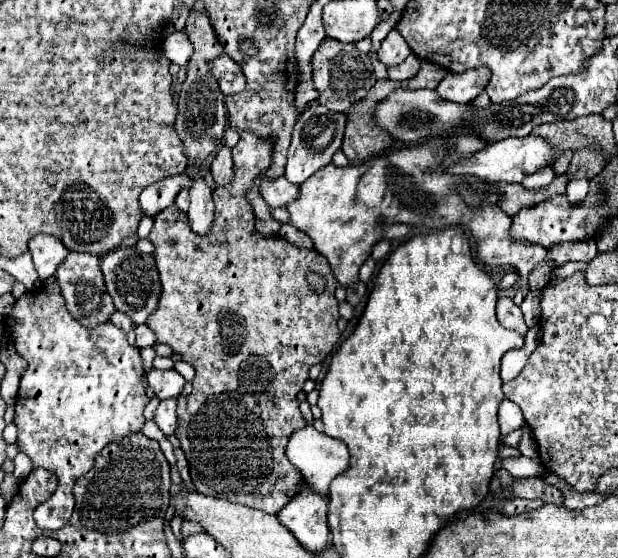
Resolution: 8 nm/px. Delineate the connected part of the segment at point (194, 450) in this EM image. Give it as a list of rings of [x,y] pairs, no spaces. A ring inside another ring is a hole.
[[[240,134],[240,142],[232,148],[232,158],[234,158],[234,180],[232,184],[228,186],[222,186],[222,188],[216,188],[214,190],[214,204],[216,204],[216,218],[214,218],[214,224],[212,224],[212,230],[208,232],[208,236],[200,238],[198,234],[192,234],[188,230],[188,216],[186,214],[180,214],[180,210],[176,210],[176,206],[168,206],[166,210],[162,210],[160,214],[156,214],[154,218],[154,228],[150,232],[150,240],[154,242],[156,246],[156,252],[154,252],[154,258],[156,258],[156,264],[158,264],[158,272],[160,272],[160,278],[162,278],[162,296],[160,296],[160,304],[156,308],[154,314],[148,316],[148,326],[156,332],[158,336],[158,342],[160,344],[168,344],[172,346],[172,350],[182,358],[186,360],[188,364],[194,366],[196,370],[196,376],[192,380],[194,384],[194,392],[186,398],[178,398],[178,428],[176,428],[176,438],[180,440],[180,448],[184,450],[186,458],[188,458],[188,464],[190,464],[190,476],[192,476],[192,482],[194,482],[194,488],[196,492],[200,494],[206,494],[206,496],[214,496],[214,498],[222,498],[222,500],[232,500],[232,502],[240,502],[240,504],[246,504],[250,508],[258,508],[258,510],[264,510],[268,514],[278,514],[294,496],[296,492],[300,490],[300,486],[304,484],[302,480],[302,474],[300,470],[296,470],[292,466],[292,462],[288,460],[286,456],[286,444],[288,444],[288,438],[306,426],[306,420],[302,418],[300,410],[298,410],[298,392],[302,390],[304,382],[308,380],[308,374],[310,374],[310,368],[316,364],[316,362],[322,362],[326,356],[332,354],[334,346],[338,344],[340,340],[340,330],[336,326],[340,314],[338,314],[338,302],[334,298],[334,290],[336,290],[336,278],[330,270],[330,264],[328,260],[316,252],[316,250],[308,250],[308,248],[298,248],[294,244],[290,244],[288,240],[284,240],[282,236],[262,236],[260,232],[256,232],[254,228],[254,218],[252,218],[252,206],[248,206],[248,200],[246,200],[246,192],[248,192],[248,186],[252,186],[252,178],[258,178],[262,174],[262,170],[266,170],[266,166],[270,166],[270,160],[272,160],[272,146],[268,146],[268,142],[260,142],[260,138],[256,138],[254,134]],[[308,272],[318,272],[324,276],[326,280],[326,290],[322,294],[316,294],[308,282],[306,282],[306,274]]]

